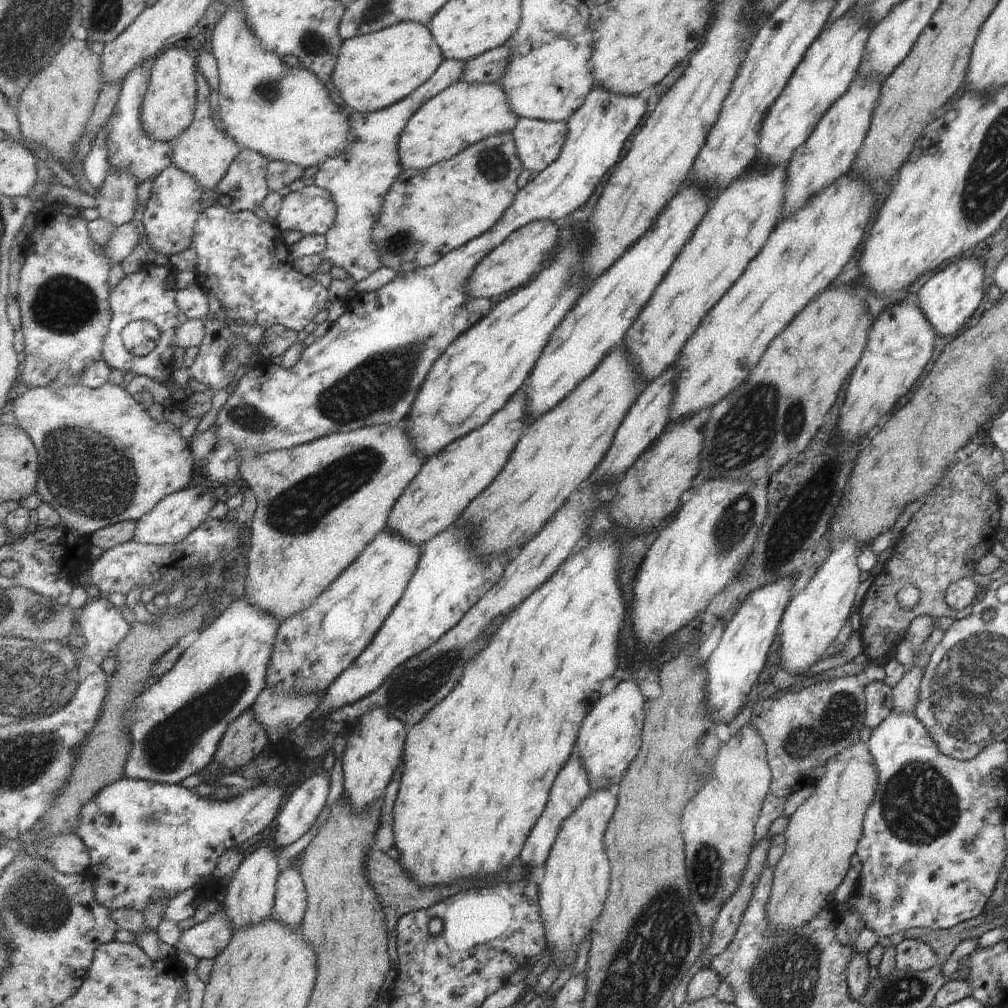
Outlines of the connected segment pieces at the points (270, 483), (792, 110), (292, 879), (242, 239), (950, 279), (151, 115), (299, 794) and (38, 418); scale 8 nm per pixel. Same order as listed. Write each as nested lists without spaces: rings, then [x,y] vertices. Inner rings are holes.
[[[403,420],[397,423],[397,426],[368,426],[360,428],[353,432],[337,433],[316,441],[302,444],[290,449],[275,450],[267,453],[256,453],[255,450],[243,450],[241,452],[239,477],[243,479],[248,488],[252,490],[257,500],[257,509],[253,516],[251,526],[250,548],[248,552],[247,573],[244,577],[248,584],[245,586],[244,596],[255,606],[261,608],[263,612],[269,612],[273,616],[277,616],[279,622],[303,612],[305,608],[311,608],[311,604],[325,592],[329,590],[329,586],[333,584],[355,562],[365,548],[371,544],[371,541],[387,526],[389,516],[392,514],[393,507],[400,500],[401,496],[411,482],[415,481],[417,474],[421,472],[424,466],[425,458],[419,457],[413,441],[409,438],[407,432],[407,421]]]
[[[845,11],[813,39],[785,88],[769,106],[759,130],[755,162],[767,166],[785,165],[795,149],[815,130],[819,118],[829,110],[829,106],[847,92],[850,82],[856,78],[857,66],[870,33],[861,18],[863,14],[849,14]]]
[[[297,860],[280,872],[276,892],[275,920],[285,926],[297,928],[303,922],[307,910],[307,889]]]
[[[219,204],[213,205],[212,207],[206,208],[199,216],[199,222],[195,224],[195,234],[193,234],[193,242],[191,242],[191,248],[196,252],[198,263],[195,267],[195,273],[203,285],[203,290],[206,293],[215,294],[215,297],[220,302],[221,316],[232,320],[242,320],[245,327],[249,326],[261,326],[264,330],[269,330],[275,325],[283,325],[293,330],[305,330],[307,324],[311,324],[315,320],[315,316],[328,308],[330,300],[330,292],[328,288],[321,284],[314,282],[310,277],[301,273],[295,266],[295,258],[289,252],[288,245],[285,242],[283,231],[278,227],[274,221],[267,219],[266,221],[261,220],[257,214],[253,211],[243,212],[229,212],[225,206]]]
[[[973,256],[967,260],[956,258],[939,272],[933,272],[933,276],[917,290],[916,303],[937,336],[951,336],[959,331],[975,309],[980,306],[986,294],[983,288],[985,288],[983,286],[983,264]]]
[[[179,44],[169,47],[161,56],[155,57],[151,69],[151,78],[143,106],[141,106],[141,124],[145,132],[161,142],[174,143],[185,130],[191,128],[197,112],[197,66],[196,53],[187,52]]]
[[[317,772],[302,780],[288,797],[278,816],[275,846],[278,850],[303,838],[319,820],[327,806],[331,780],[325,772]]]
[[[111,381],[105,384],[105,386],[96,389],[85,386],[82,383],[58,389],[54,389],[50,386],[27,388],[22,395],[19,395],[13,400],[10,409],[16,418],[16,424],[19,424],[23,430],[27,431],[38,452],[40,476],[37,482],[37,493],[40,494],[44,502],[47,502],[56,510],[61,520],[64,521],[71,530],[77,530],[79,534],[92,535],[102,528],[107,528],[120,522],[140,521],[142,518],[145,518],[145,516],[149,516],[164,498],[195,483],[200,474],[198,472],[199,469],[196,468],[192,462],[190,439],[181,437],[179,427],[175,428],[167,421],[162,423],[155,421],[149,416],[147,409],[144,409],[143,406],[125,390],[125,387],[112,383]]]

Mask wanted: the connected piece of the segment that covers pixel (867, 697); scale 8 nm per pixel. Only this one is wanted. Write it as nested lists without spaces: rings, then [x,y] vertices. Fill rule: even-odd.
[[[875,681],[864,687],[864,726],[873,730],[877,728],[892,710],[891,689],[881,681]]]

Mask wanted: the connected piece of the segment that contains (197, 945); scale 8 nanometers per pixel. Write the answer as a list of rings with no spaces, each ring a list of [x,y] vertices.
[[[220,906],[206,921],[184,930],[174,947],[178,951],[189,952],[200,960],[215,959],[231,942],[233,933],[227,912]]]

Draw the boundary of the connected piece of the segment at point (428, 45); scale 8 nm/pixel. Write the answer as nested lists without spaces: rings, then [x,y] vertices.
[[[402,22],[343,41],[332,82],[348,107],[358,113],[377,112],[411,96],[444,62],[445,56],[429,27],[416,22]]]

